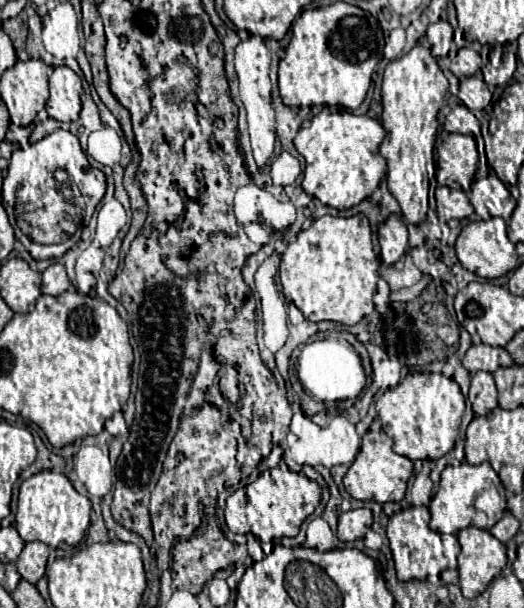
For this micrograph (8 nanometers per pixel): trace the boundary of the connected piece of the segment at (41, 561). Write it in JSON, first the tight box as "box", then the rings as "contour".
{"box":[16,542,48,584],"contour":[[[28,542],[22,550],[22,554],[16,560],[16,568],[20,572],[20,576],[30,582],[36,584],[45,574],[48,560],[48,546],[42,542]]]}

